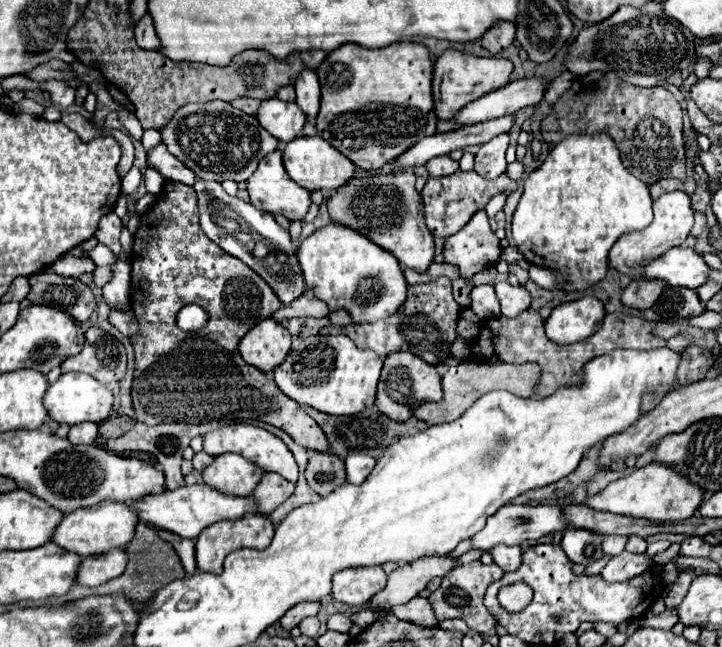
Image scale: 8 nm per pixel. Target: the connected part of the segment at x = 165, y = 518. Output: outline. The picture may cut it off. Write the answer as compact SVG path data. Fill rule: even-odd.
M184 485L174 491L162 491L160 495L150 495L144 497L142 501L136 501L134 511L138 513L140 521L152 525L152 527L164 527L166 531L172 531L176 535L184 535L188 539L194 539L202 533L212 523L218 521L236 521L242 519L246 513L260 513L258 503L254 497L236 497L236 495L226 495L218 489L212 489L208 485Z

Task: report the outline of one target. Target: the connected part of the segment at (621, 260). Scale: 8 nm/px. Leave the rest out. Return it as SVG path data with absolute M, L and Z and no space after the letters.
M670 191L670 193L660 195L654 201L654 221L650 223L650 227L642 229L642 231L624 233L614 243L614 247L610 249L610 255L608 255L610 267L618 269L624 275L632 275L634 279L642 277L644 263L648 263L656 255L662 255L664 251L668 251L676 245L682 245L686 241L692 225L694 225L694 215L692 215L692 207L690 207L690 195L686 191Z

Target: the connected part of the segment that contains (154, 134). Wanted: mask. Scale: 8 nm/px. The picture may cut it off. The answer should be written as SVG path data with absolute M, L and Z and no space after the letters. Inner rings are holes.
M145 130L142 136L142 145L146 152L162 143L161 134L158 130Z

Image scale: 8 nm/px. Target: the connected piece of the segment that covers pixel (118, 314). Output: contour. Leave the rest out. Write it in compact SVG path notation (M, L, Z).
M110 311L108 321L110 321L120 333L124 333L124 335L128 335L128 337L138 335L138 331L140 331L140 325L138 325L136 317L132 315L132 311L128 311L128 313L124 313L124 311Z

